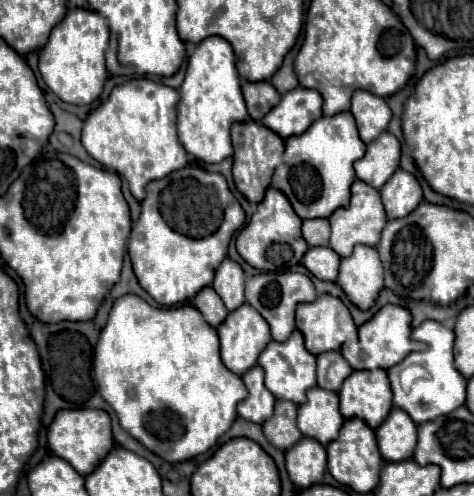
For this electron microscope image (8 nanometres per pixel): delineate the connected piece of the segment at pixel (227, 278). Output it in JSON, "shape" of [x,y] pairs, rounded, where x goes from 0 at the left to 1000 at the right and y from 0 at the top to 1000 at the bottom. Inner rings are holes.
{"shape":[[[475,520],[454,552],[449,581],[466,597],[466,605],[475,609],[475,621],[483,629],[504,621],[504,613],[517,609],[517,597],[513,597],[517,552],[513,552],[508,536],[500,528],[492,528],[487,520]]]}

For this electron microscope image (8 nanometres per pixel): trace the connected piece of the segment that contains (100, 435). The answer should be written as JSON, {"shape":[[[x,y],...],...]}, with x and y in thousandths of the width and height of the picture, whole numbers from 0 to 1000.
{"shape":[[[124,827],[116,847],[103,859],[99,875],[103,903],[116,919],[141,927],[171,960],[192,956],[226,919],[226,911],[243,899],[234,879],[234,847],[222,827]]]}

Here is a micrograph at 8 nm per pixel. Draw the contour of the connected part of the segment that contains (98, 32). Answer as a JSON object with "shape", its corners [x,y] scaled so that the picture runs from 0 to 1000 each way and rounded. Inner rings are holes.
{"shape":[[[171,16],[141,24],[141,32],[133,36],[133,44],[120,48],[108,60],[103,85],[86,101],[82,145],[86,145],[91,165],[99,169],[99,177],[120,198],[129,198],[141,210],[179,214],[179,210],[200,206],[209,198],[209,190],[217,185],[217,169],[226,161],[226,137],[222,137],[222,101],[226,101],[226,89],[230,89],[230,48],[226,48],[226,36],[217,28],[196,24],[196,20],[171,20]]]}

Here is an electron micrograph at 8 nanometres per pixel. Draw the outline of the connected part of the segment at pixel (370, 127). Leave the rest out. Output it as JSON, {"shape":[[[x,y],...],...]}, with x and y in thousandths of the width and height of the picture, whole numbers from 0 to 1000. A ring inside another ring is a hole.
{"shape":[[[753,181],[745,190],[741,230],[753,242],[757,274],[770,290],[791,282],[804,266],[812,266],[825,234],[829,234],[812,198],[800,198],[800,194],[770,185],[770,181]]]}

